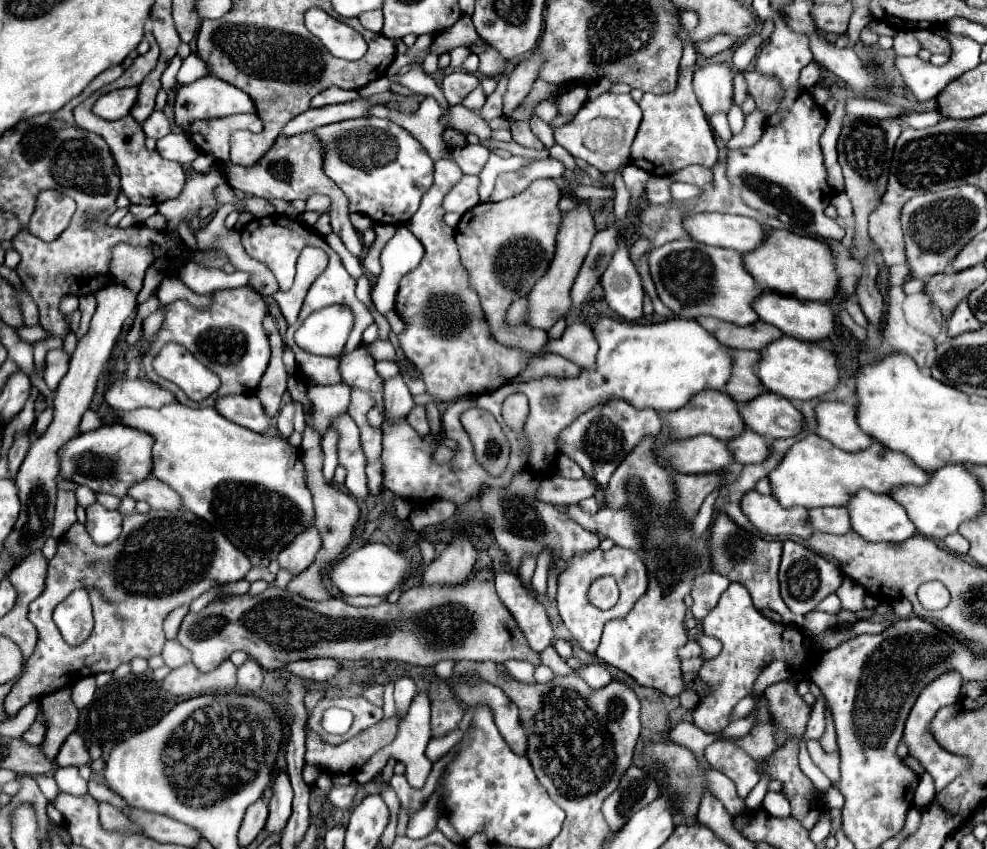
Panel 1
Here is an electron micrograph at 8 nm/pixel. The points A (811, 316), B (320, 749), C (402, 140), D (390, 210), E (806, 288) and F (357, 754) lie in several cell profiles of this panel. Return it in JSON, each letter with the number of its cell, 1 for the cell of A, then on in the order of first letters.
{"A":1,"B":2,"C":3,"D":3,"E":4,"F":2}

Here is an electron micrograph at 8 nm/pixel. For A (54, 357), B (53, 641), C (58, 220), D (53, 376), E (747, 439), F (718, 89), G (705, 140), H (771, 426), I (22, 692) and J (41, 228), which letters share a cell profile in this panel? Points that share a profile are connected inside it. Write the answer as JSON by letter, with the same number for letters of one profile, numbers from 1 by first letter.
{"A":1,"B":2,"C":3,"D":1,"E":4,"F":5,"G":6,"H":7,"I":2,"J":3}

